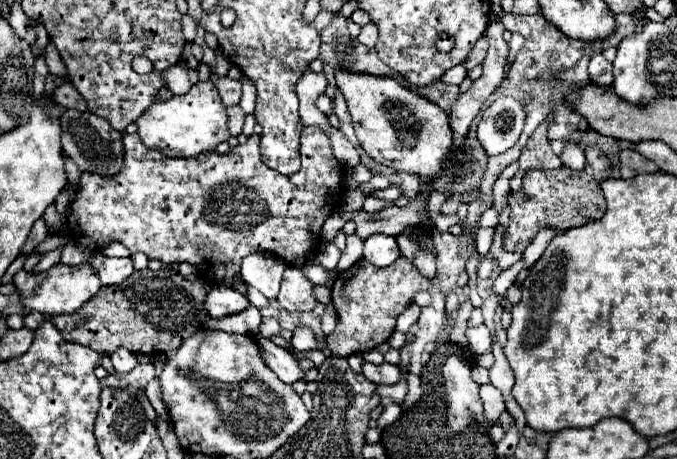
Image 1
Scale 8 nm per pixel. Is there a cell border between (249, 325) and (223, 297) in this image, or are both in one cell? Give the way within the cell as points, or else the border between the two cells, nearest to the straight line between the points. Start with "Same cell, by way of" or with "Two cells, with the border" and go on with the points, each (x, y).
Two cells, with the border (210, 318), (220, 319), (231, 316), (232, 314), (239, 314), (240, 312), (247, 310), (248, 306), (250, 305)

